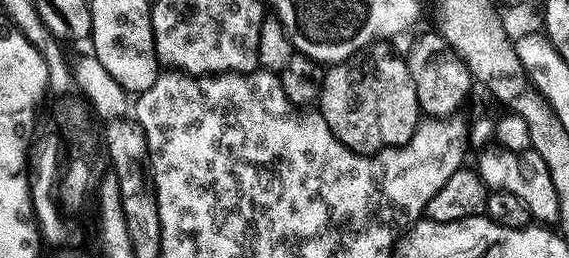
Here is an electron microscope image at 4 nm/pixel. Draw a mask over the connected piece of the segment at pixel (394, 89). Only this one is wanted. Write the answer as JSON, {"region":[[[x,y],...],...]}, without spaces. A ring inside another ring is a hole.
{"region":[[[380,54],[372,62],[372,75],[364,67],[354,65],[335,63],[328,68],[332,74],[346,74],[346,82],[334,82],[334,98],[330,98],[334,114],[330,114],[330,110],[324,113],[333,134],[350,150],[367,156],[409,142],[420,123],[422,113],[415,82],[405,59]]]}

